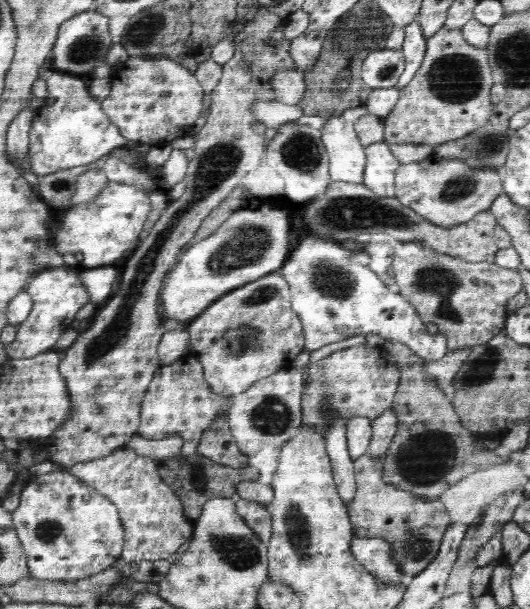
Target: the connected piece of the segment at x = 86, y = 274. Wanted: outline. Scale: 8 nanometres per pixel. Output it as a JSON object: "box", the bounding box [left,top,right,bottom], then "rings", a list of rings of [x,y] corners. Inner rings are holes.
{"box":[79,241,139,306],"rings":[[[139,241],[133,243],[133,247],[129,247],[129,251],[123,255],[120,263],[98,268],[91,268],[85,264],[79,268],[79,278],[83,280],[83,286],[87,288],[90,301],[93,304],[102,306],[111,299],[114,293],[113,283],[119,280],[123,269],[122,265],[129,259],[137,245],[139,245]]]}

